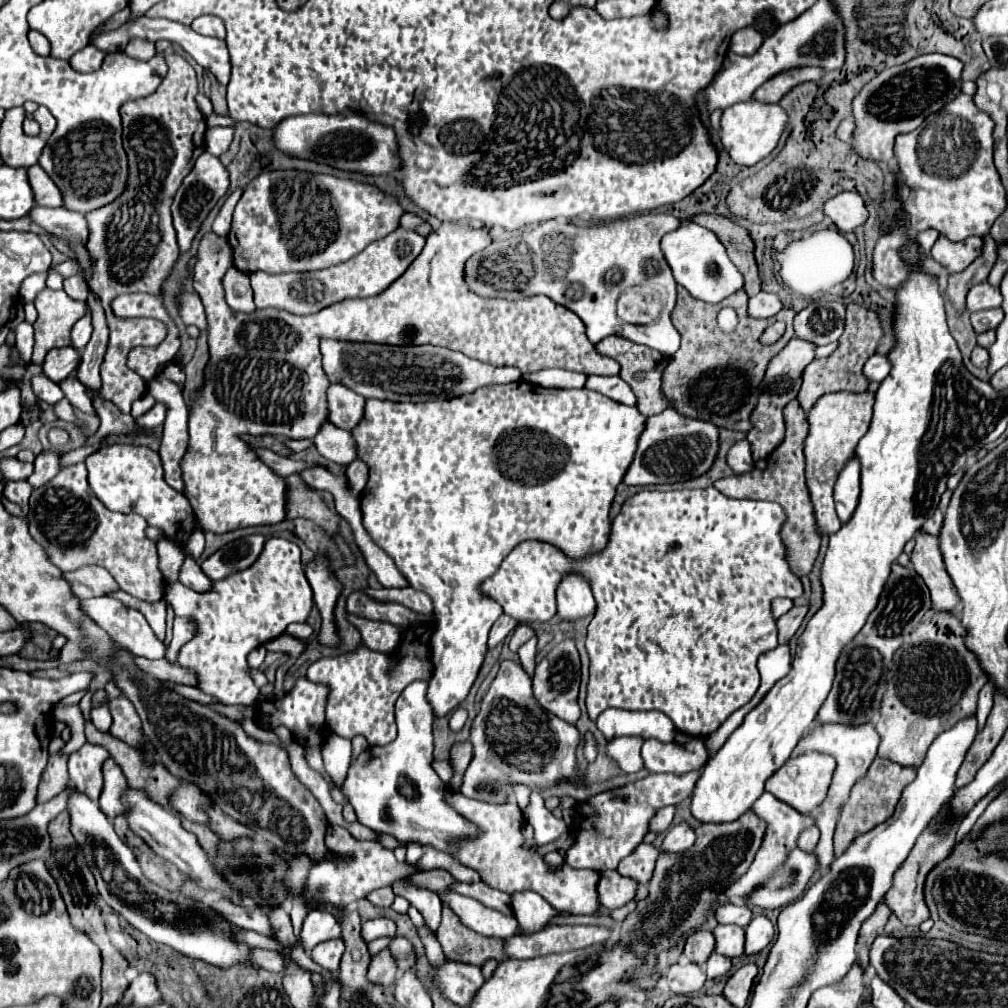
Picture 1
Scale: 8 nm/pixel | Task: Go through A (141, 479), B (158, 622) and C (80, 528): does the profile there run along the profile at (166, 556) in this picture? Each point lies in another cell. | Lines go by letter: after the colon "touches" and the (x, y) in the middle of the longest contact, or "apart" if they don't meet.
A: touches (175, 540)
B: apart
C: touches (158, 563)

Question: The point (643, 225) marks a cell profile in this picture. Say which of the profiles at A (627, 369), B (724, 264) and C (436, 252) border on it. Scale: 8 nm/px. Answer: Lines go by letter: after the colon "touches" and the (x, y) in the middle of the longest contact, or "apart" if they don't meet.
A: touches (654, 349)
B: touches (664, 254)
C: touches (574, 313)

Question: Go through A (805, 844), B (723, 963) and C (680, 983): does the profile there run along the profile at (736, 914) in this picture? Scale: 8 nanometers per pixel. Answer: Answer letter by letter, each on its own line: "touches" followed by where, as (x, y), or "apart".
A: apart
B: apart
C: apart

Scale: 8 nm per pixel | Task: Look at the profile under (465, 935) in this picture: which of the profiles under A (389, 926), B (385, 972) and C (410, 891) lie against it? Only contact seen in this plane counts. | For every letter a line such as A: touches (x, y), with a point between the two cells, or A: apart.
A: apart
B: apart
C: touches (441, 917)

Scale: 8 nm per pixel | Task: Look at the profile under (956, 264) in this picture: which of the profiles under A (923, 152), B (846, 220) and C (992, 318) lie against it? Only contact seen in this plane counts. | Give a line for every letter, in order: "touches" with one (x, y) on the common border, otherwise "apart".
A: touches (959, 241)
B: apart
C: apart

